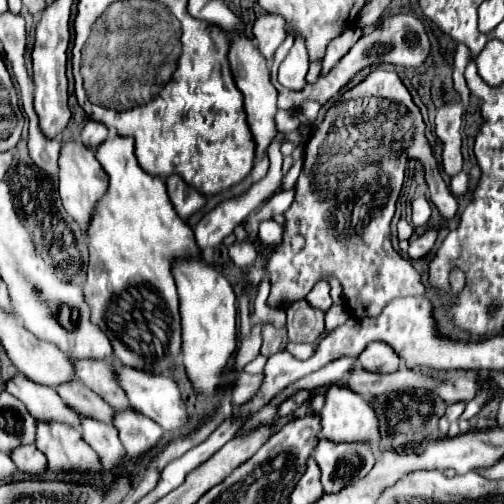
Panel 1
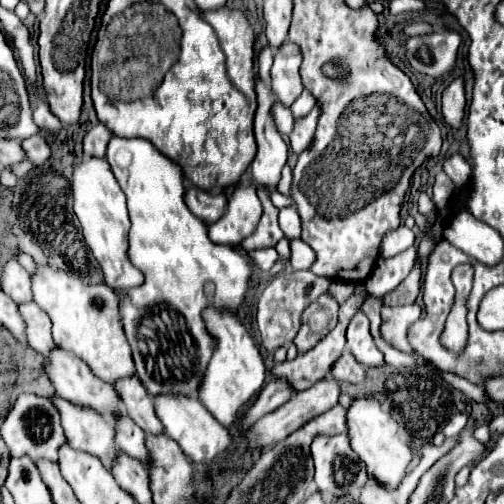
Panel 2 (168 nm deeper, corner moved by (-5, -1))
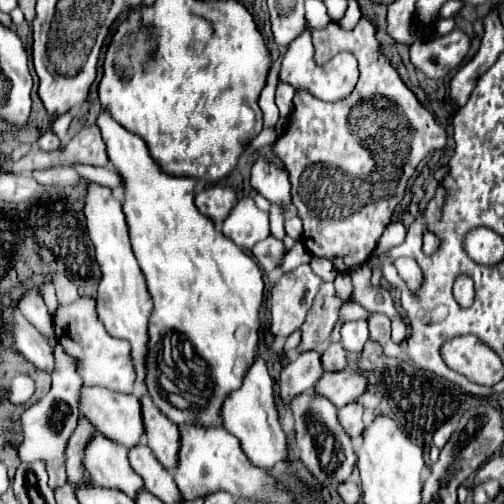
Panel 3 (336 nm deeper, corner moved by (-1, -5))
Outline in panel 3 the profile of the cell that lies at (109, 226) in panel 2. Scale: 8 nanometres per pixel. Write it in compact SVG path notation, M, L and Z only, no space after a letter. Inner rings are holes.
M101 185L89 187L87 197L85 197L85 219L87 219L89 237L95 245L95 255L101 265L101 273L103 273L101 283L99 283L99 293L97 293L99 321L105 325L111 337L129 341L131 363L135 369L135 383L145 387L143 377L147 373L145 373L143 361L147 361L147 325L149 325L153 303L151 303L151 295L145 285L145 277L131 251L127 223L125 223L121 203L111 195L109 187L101 187Z

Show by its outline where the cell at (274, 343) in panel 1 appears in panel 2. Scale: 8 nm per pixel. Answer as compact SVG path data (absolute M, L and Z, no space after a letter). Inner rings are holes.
M281 271L263 291L259 303L257 303L257 325L261 333L261 345L267 351L279 349L285 341L293 341L299 325L301 325L301 313L303 309L313 303L319 295L323 295L329 287L329 279L317 277L311 271Z

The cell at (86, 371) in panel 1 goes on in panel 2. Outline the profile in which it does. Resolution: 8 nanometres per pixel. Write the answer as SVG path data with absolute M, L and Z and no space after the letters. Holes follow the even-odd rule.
M123 377L123 381L115 383L115 389L119 393L119 401L123 401L127 415L145 433L153 433L153 435L163 433L163 427L155 415L153 405L151 405L151 397L137 377Z

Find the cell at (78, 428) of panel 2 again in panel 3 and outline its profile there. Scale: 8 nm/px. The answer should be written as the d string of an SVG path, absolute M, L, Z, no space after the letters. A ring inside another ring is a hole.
M101 433L83 451L83 467L91 473L95 485L119 489L131 499L145 489L143 479L129 465L127 449L123 449L123 445L115 445L115 441Z

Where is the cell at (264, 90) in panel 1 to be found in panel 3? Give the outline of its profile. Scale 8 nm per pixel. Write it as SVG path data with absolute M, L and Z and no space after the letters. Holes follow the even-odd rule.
M257 161L251 171L251 185L271 205L279 205L283 211L291 209L291 183L285 169L279 169L267 161Z

